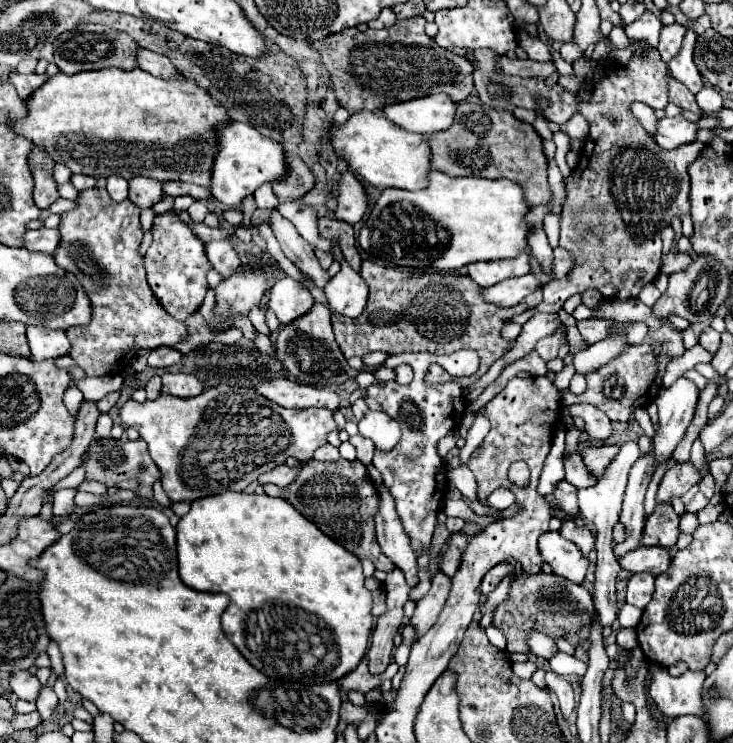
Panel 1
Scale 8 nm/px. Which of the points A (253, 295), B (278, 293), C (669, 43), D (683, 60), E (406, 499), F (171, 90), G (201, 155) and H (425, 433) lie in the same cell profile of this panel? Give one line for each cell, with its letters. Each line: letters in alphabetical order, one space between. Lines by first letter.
A
B
C
D
E H
F G

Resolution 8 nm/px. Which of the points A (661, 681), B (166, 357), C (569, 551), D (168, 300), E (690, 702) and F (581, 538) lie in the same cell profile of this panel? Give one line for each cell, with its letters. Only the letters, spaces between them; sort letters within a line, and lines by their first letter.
A E
B
C
D
F

